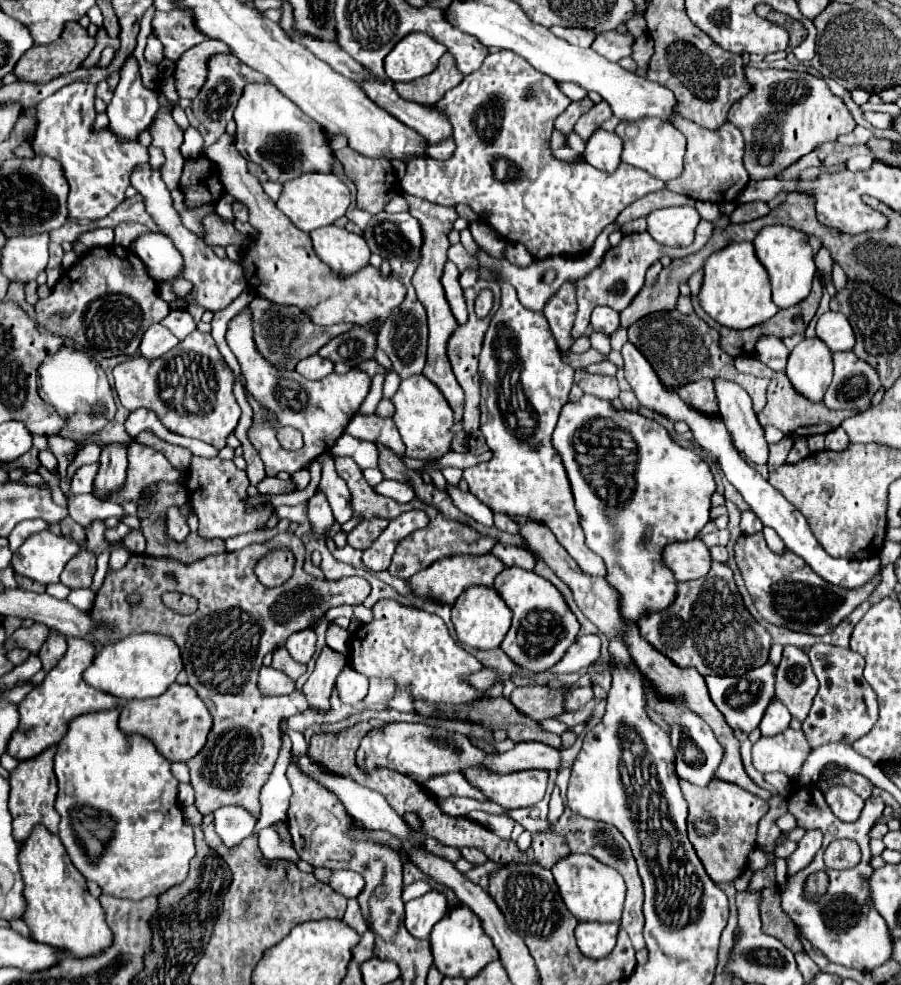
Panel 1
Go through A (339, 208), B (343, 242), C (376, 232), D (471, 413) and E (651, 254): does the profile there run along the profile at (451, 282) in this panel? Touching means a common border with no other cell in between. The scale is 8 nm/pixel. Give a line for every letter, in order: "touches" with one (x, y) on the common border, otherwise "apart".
A: apart
B: apart
C: apart
D: touches (466, 309)
E: apart

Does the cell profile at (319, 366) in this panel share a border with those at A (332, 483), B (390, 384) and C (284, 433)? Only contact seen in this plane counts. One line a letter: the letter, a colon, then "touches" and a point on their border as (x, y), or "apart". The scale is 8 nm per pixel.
A: apart
B: apart
C: apart

